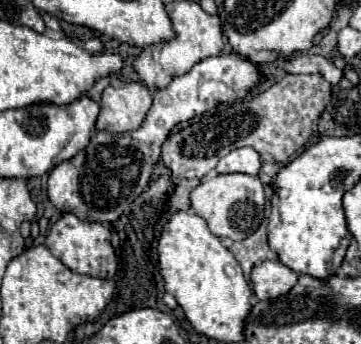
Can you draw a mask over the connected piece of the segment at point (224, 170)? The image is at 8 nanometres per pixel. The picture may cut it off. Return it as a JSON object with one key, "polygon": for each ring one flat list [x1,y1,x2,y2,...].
{"polygon":[[237,148,229,152,225,158,219,160,217,172,219,174,229,174,229,172,243,172,243,174,253,174,257,176,261,168,259,154,253,148]]}

